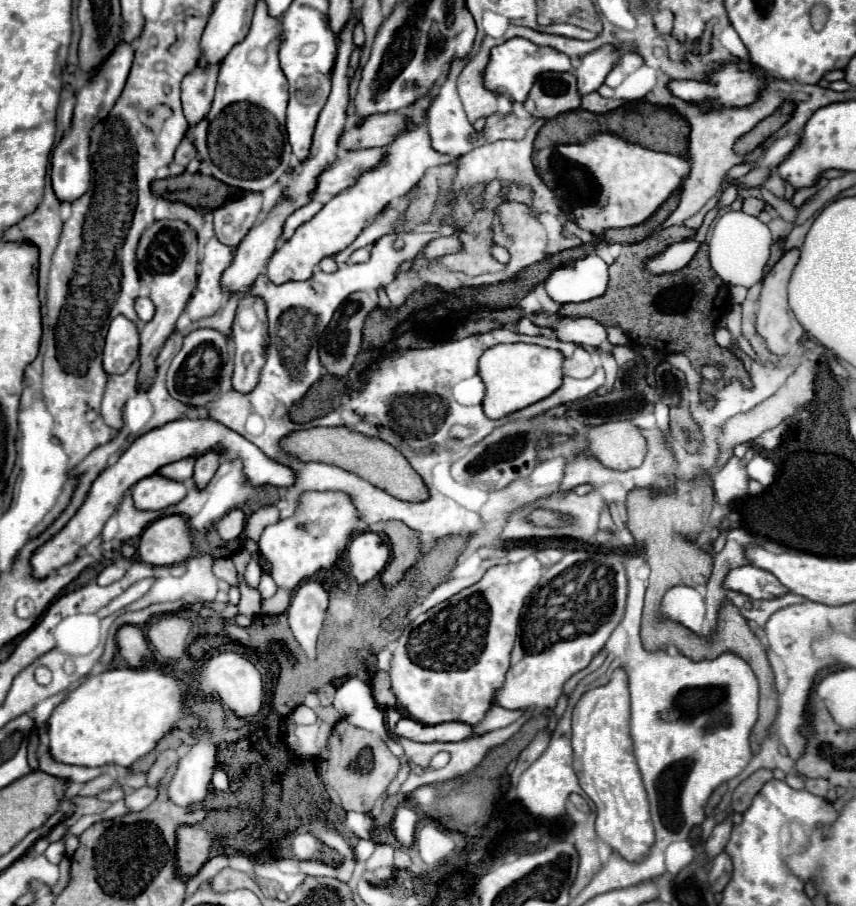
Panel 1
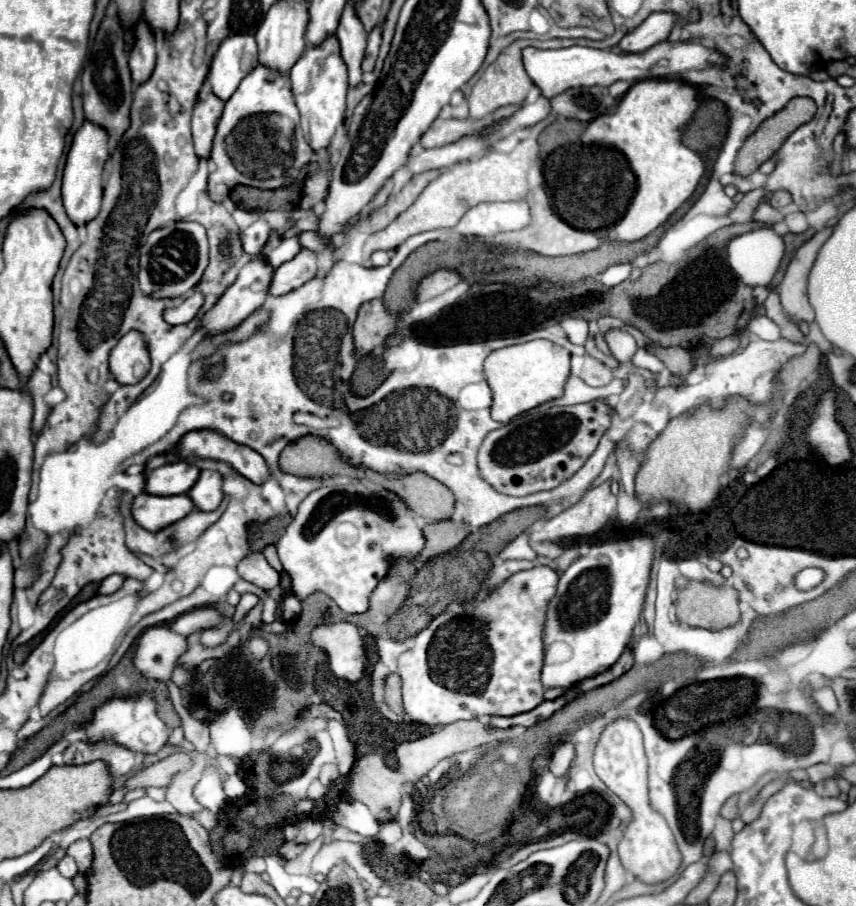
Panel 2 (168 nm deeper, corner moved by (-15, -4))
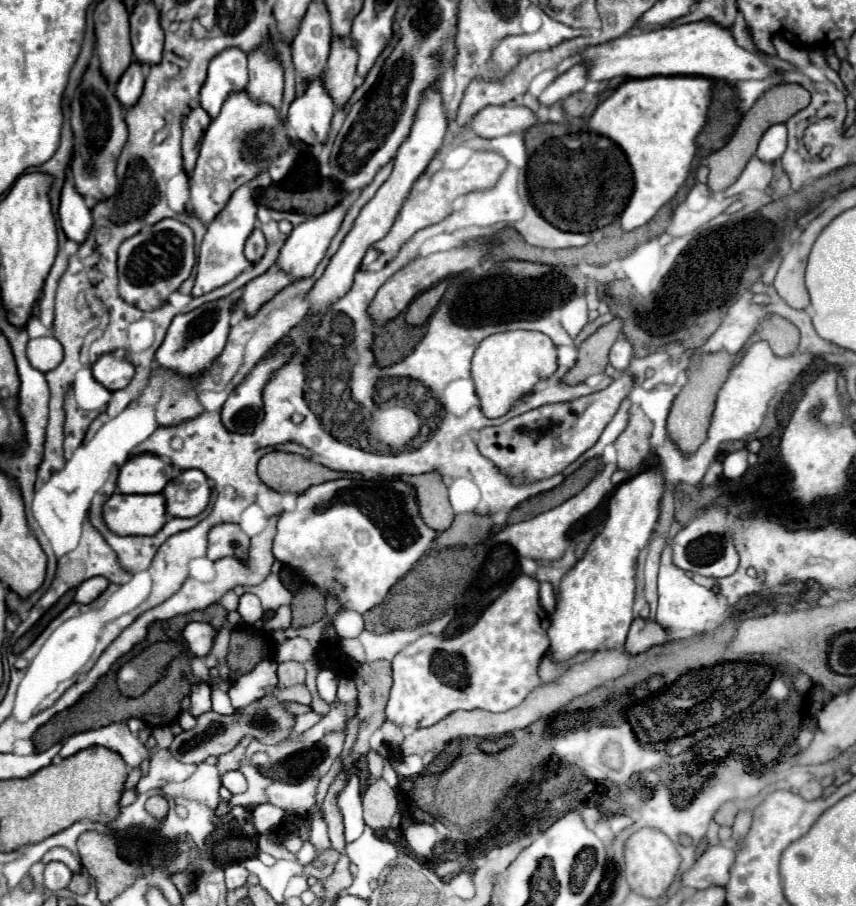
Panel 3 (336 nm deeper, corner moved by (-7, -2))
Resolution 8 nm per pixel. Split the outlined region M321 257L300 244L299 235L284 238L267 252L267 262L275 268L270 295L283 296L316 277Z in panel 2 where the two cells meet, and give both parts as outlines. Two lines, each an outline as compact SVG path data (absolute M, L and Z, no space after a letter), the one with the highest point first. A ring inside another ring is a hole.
M299 235L284 238L276 247L267 252L267 262L276 269L284 262L292 260L296 254L299 254L302 247Z
M302 247L292 260L284 262L275 269L270 284L270 295L283 296L313 280L321 266L318 260L321 260L321 257L316 252Z

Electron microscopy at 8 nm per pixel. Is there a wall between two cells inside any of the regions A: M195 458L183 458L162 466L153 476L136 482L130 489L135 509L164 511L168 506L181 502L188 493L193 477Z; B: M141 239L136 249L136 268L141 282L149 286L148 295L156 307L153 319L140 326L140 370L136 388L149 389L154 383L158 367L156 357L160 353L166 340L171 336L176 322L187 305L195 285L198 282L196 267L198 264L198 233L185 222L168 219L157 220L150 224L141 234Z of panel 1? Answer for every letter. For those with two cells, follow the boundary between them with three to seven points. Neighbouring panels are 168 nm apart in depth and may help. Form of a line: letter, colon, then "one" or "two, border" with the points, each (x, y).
A: two, border (156, 474), (158, 473), (169, 479), (188, 484)
B: one

